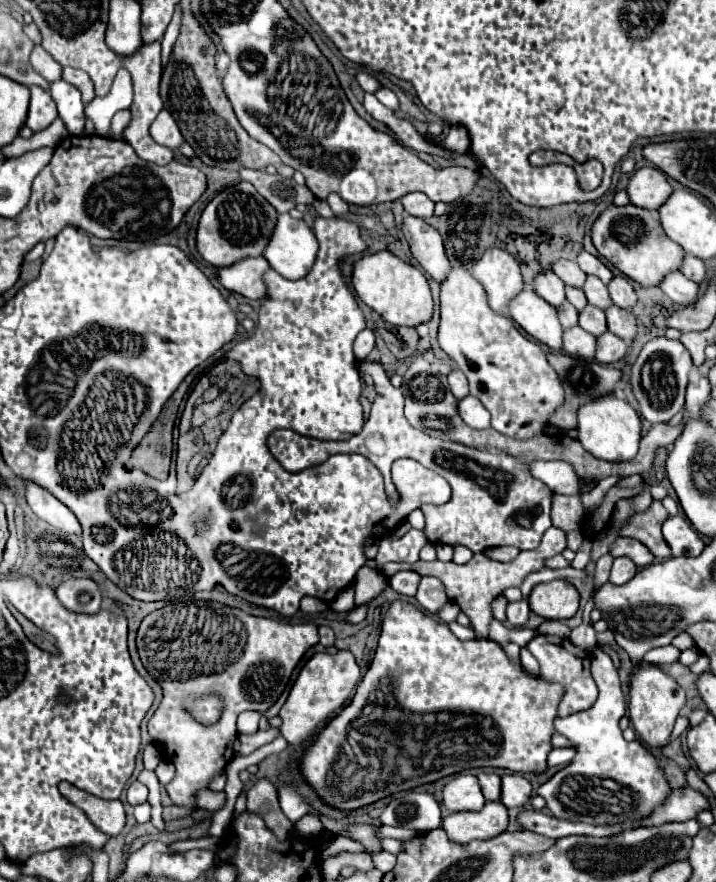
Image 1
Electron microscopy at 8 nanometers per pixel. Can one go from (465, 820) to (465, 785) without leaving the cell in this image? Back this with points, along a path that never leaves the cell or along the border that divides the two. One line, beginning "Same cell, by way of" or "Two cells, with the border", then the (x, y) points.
Two cells, with the border (446, 813), (460, 811), (481, 811), (484, 808), (484, 805), (486, 805), (487, 801)

